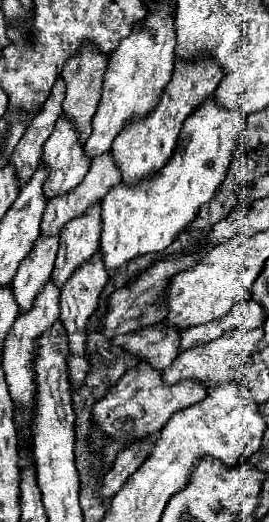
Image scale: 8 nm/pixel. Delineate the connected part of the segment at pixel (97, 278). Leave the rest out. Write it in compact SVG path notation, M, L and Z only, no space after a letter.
M96 252L86 264L82 264L78 270L74 270L74 274L70 276L70 280L62 286L62 294L60 294L60 320L64 322L66 330L68 330L68 338L70 338L70 358L68 358L68 366L70 366L70 384L78 386L78 382L82 380L82 374L86 374L86 334L84 334L84 326L90 318L90 314L96 310L98 306L98 298L100 292L104 290L106 282L108 282L110 274L102 262L102 254Z

